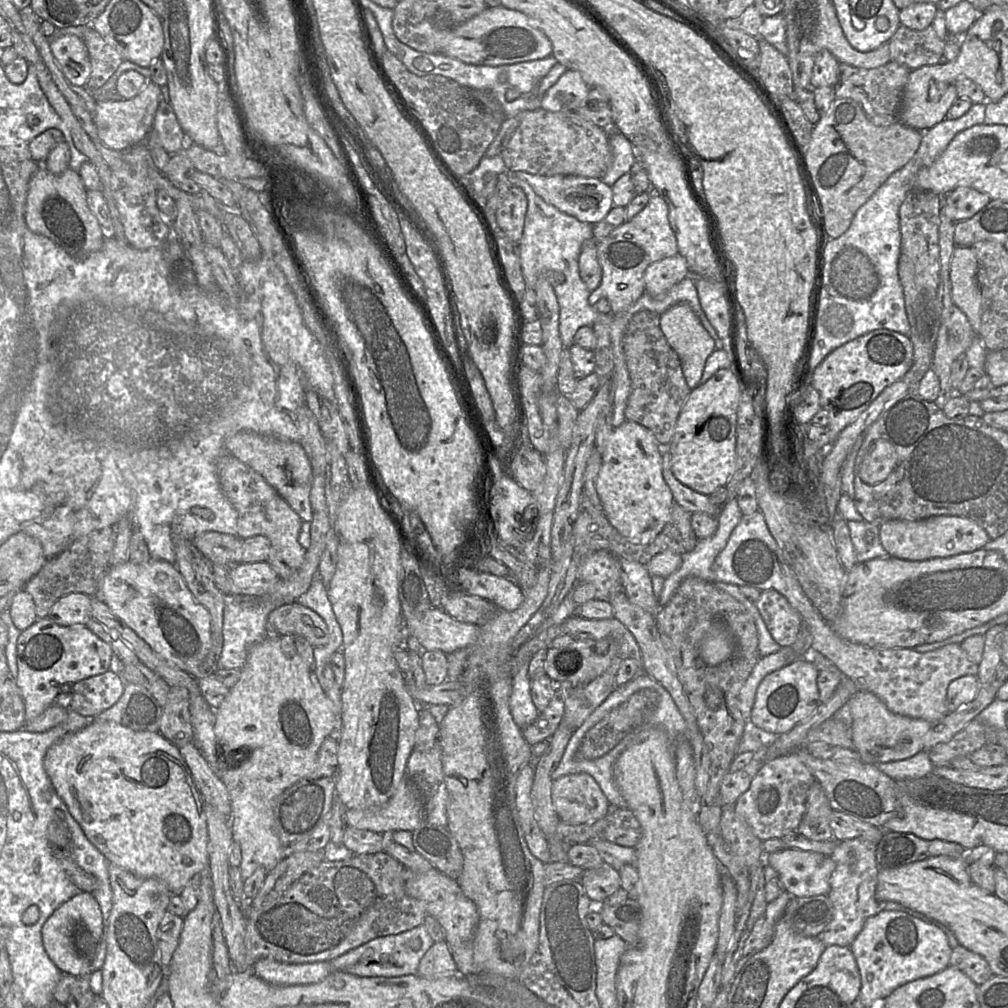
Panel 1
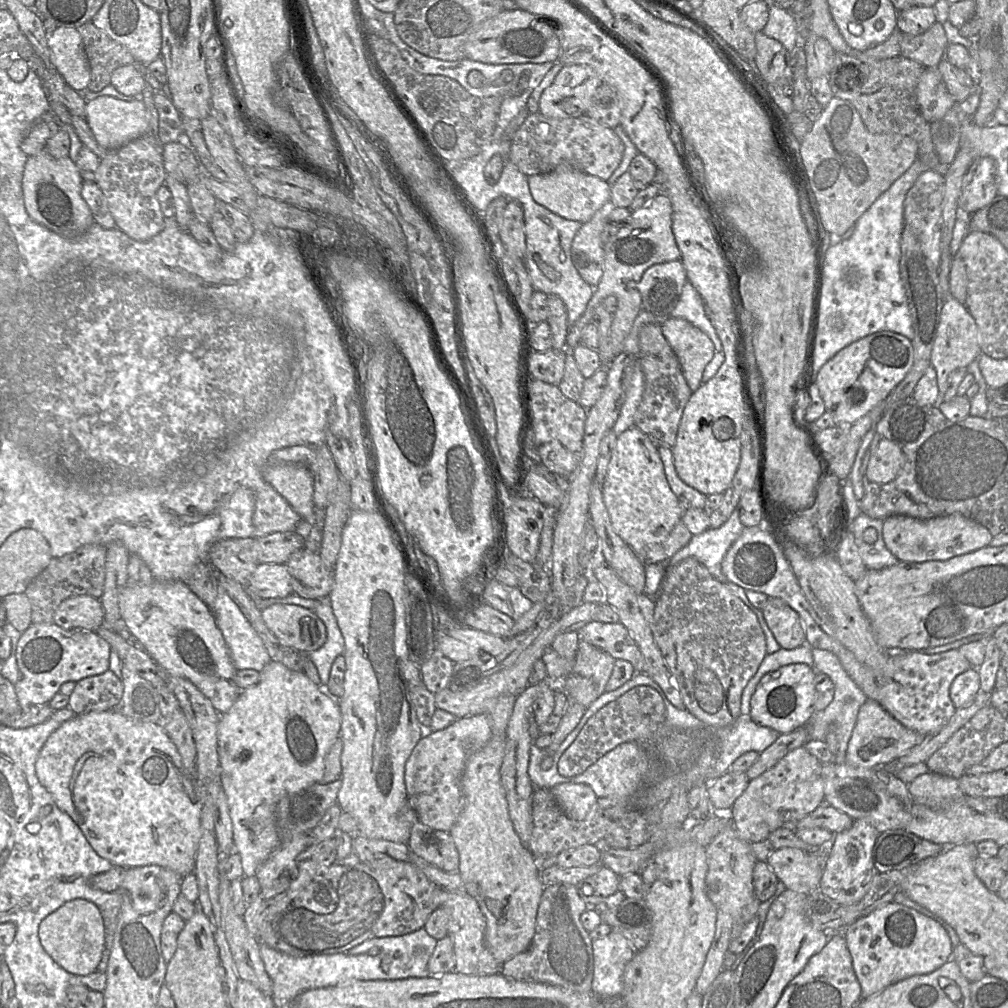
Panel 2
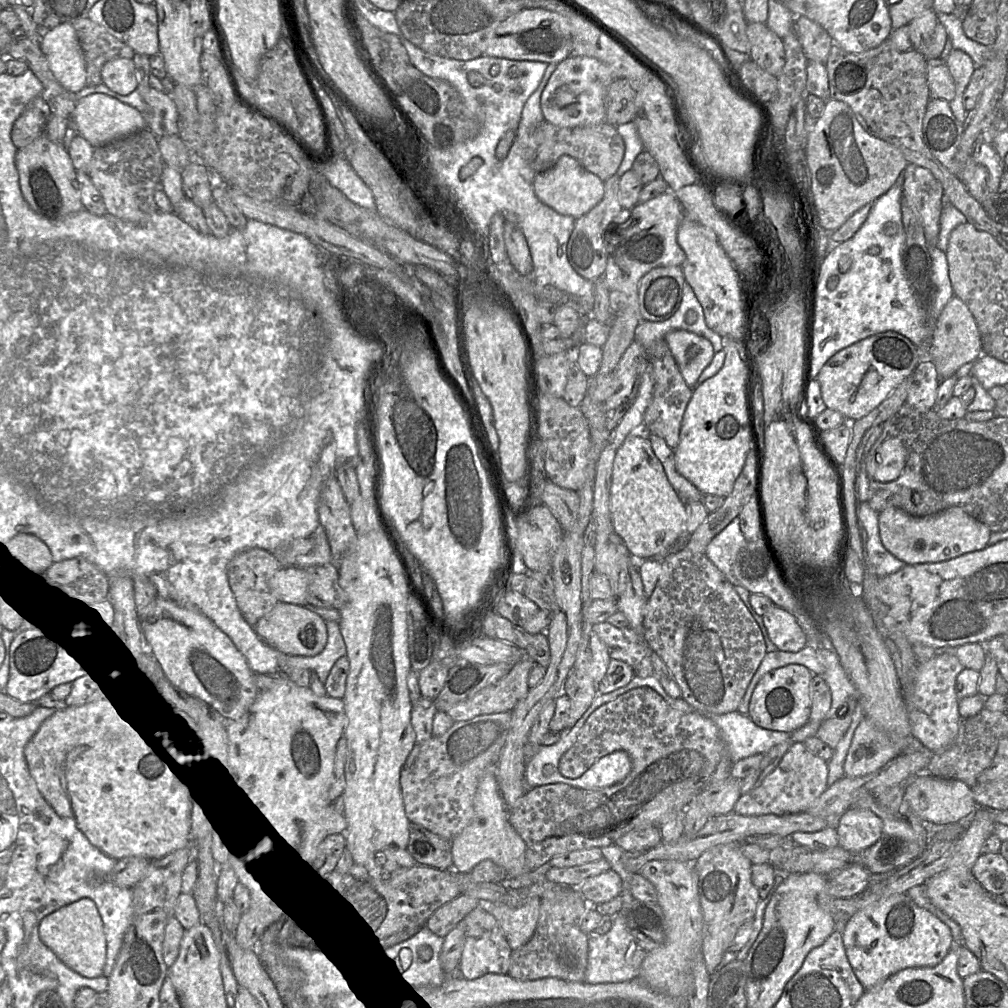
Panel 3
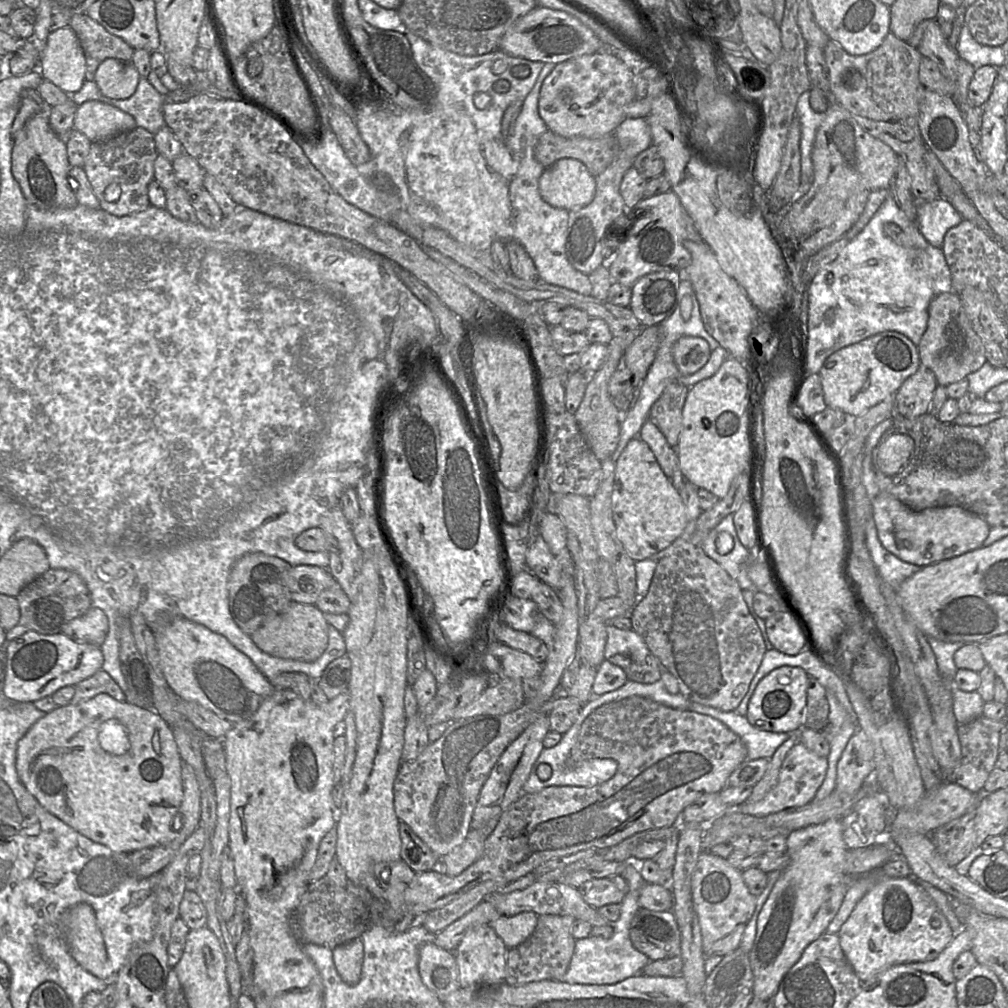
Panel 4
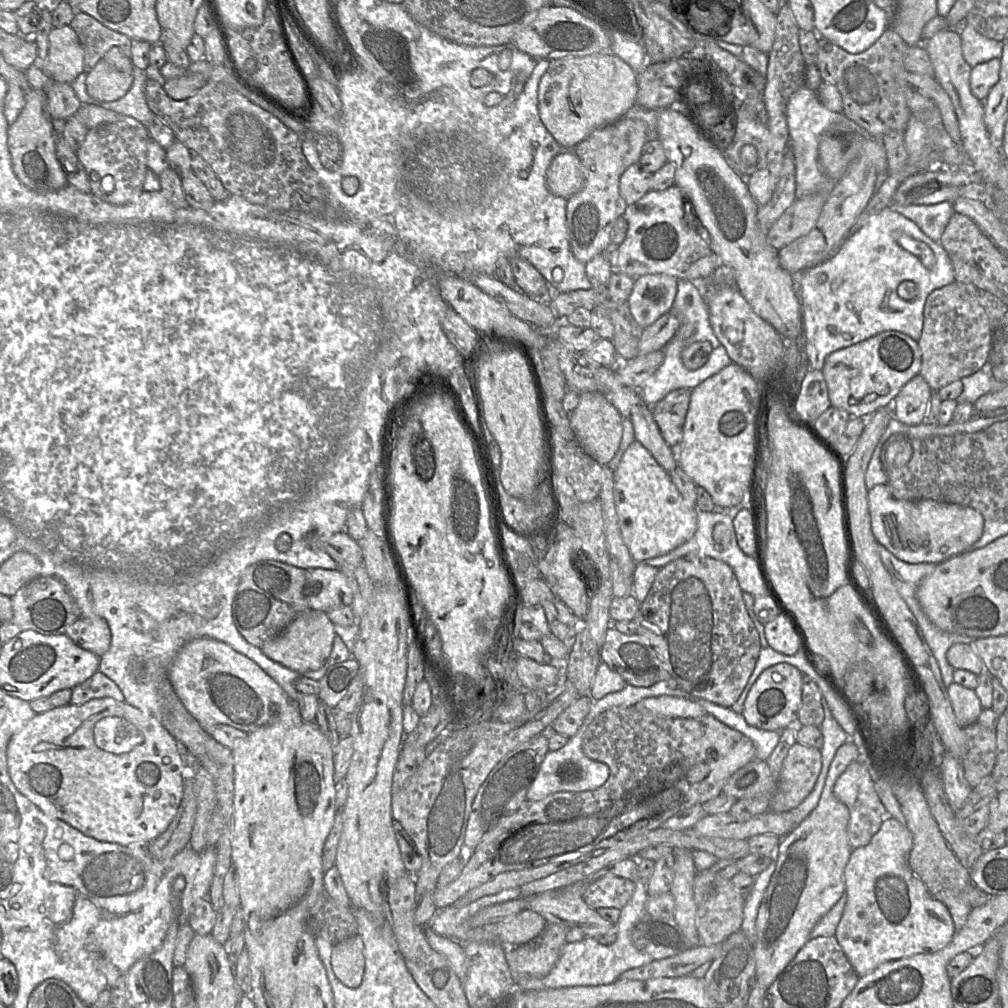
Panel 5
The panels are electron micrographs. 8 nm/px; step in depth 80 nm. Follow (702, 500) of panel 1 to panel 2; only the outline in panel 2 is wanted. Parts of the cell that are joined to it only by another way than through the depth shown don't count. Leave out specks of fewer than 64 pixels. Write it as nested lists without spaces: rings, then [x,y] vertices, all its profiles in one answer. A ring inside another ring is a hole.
[[[659,445],[658,453],[663,462],[668,484],[683,510],[691,508],[707,509],[707,496],[684,483],[677,475],[673,462],[672,448]]]

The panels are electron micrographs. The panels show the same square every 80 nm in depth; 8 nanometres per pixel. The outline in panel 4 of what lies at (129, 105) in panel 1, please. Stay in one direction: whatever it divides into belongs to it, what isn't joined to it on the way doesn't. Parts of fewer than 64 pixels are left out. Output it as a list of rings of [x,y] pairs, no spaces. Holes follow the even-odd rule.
[[[90,100],[77,106],[74,129],[83,133],[92,143],[106,141],[136,127],[133,116],[110,104]]]

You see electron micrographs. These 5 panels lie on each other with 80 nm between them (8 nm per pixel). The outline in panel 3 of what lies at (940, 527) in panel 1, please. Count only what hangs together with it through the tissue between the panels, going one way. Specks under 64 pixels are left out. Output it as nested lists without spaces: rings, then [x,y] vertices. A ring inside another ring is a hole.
[[[888,507],[878,513],[879,532],[883,546],[905,564],[936,563],[987,547],[989,527],[959,507],[950,507],[929,516],[913,516]]]

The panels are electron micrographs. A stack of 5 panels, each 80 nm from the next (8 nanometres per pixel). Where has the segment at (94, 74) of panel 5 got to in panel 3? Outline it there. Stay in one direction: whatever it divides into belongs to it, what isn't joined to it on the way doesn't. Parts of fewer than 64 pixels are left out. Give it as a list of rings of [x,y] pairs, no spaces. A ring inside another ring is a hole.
[[[113,59],[101,70],[102,83],[120,95],[129,95],[138,88],[138,78],[132,59]]]

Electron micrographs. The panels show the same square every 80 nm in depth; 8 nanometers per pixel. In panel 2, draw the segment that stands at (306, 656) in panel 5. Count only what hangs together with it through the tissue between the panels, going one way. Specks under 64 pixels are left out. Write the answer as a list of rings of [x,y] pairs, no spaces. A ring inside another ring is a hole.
[[[294,604],[264,608],[261,617],[268,629],[286,647],[309,654],[324,645],[327,630],[314,611]]]

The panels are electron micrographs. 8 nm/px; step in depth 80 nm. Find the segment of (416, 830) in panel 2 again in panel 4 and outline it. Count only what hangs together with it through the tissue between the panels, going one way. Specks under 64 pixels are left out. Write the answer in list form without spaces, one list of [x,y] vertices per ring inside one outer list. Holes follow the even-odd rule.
[[[404,822],[399,824],[401,838],[401,859],[415,872],[434,870],[440,857],[427,846]]]

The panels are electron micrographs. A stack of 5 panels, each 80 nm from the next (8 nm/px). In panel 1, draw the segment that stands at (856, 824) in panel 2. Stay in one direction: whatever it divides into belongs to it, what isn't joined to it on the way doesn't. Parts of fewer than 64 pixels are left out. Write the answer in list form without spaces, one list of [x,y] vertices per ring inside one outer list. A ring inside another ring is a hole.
[[[863,838],[848,839],[838,842],[830,855],[836,864],[828,893],[833,905],[833,916],[824,931],[817,936],[826,947],[850,947],[862,931],[865,921],[882,910],[880,902],[875,898],[879,872],[876,847],[875,843]]]

